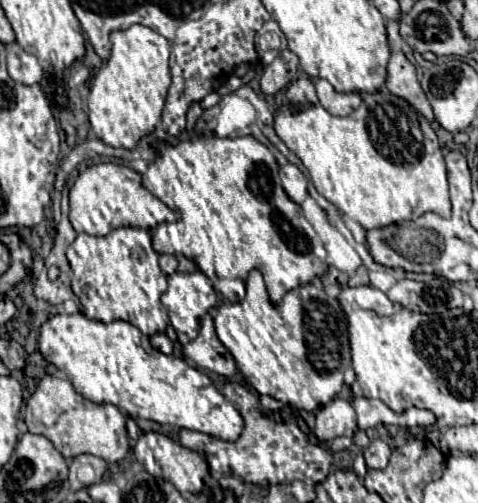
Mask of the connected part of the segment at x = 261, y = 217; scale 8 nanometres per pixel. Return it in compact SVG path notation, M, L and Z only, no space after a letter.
M200 134L196 136L196 140L182 140L178 144L168 144L164 140L156 140L154 142L154 148L156 148L156 160L152 164L148 164L148 170L142 174L142 182L144 186L156 196L160 198L172 212L180 214L180 220L176 222L162 222L158 226L154 226L150 230L150 236L152 236L152 248L158 252L158 254L182 254L186 256L188 260L192 260L212 282L214 290L220 292L222 296L226 296L230 302L240 302L244 298L244 290L246 290L246 276L252 268L258 268L262 274L264 274L264 282L266 282L266 288L268 288L268 294L270 294L270 300L274 304L278 304L284 296L284 292L300 286L300 284L306 284L310 282L314 276L322 276L326 270L328 270L328 264L326 264L326 250L324 250L324 244L322 240L318 238L318 234L314 232L314 228L310 226L310 222L304 218L302 214L302 208L298 204L292 202L292 218L290 218L290 198L286 196L282 184L280 184L280 176L278 176L278 170L280 166L276 164L272 152L262 144L258 142L254 136L238 136L238 138L220 138L220 136L214 136L214 134Z

